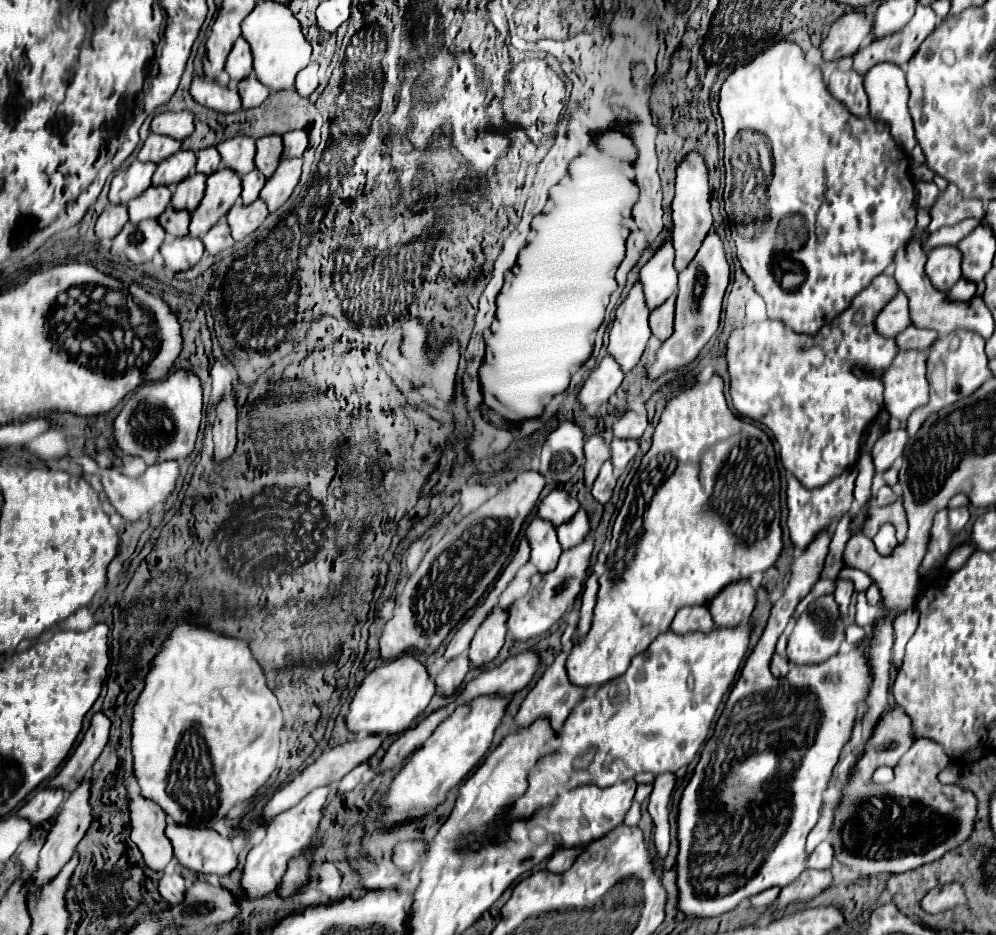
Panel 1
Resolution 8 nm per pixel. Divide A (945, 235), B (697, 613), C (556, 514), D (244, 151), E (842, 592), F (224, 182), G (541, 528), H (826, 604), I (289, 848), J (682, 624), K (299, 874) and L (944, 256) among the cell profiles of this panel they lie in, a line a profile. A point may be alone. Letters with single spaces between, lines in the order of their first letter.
A
B J
C
D
E
F
G
H
I
K
L

